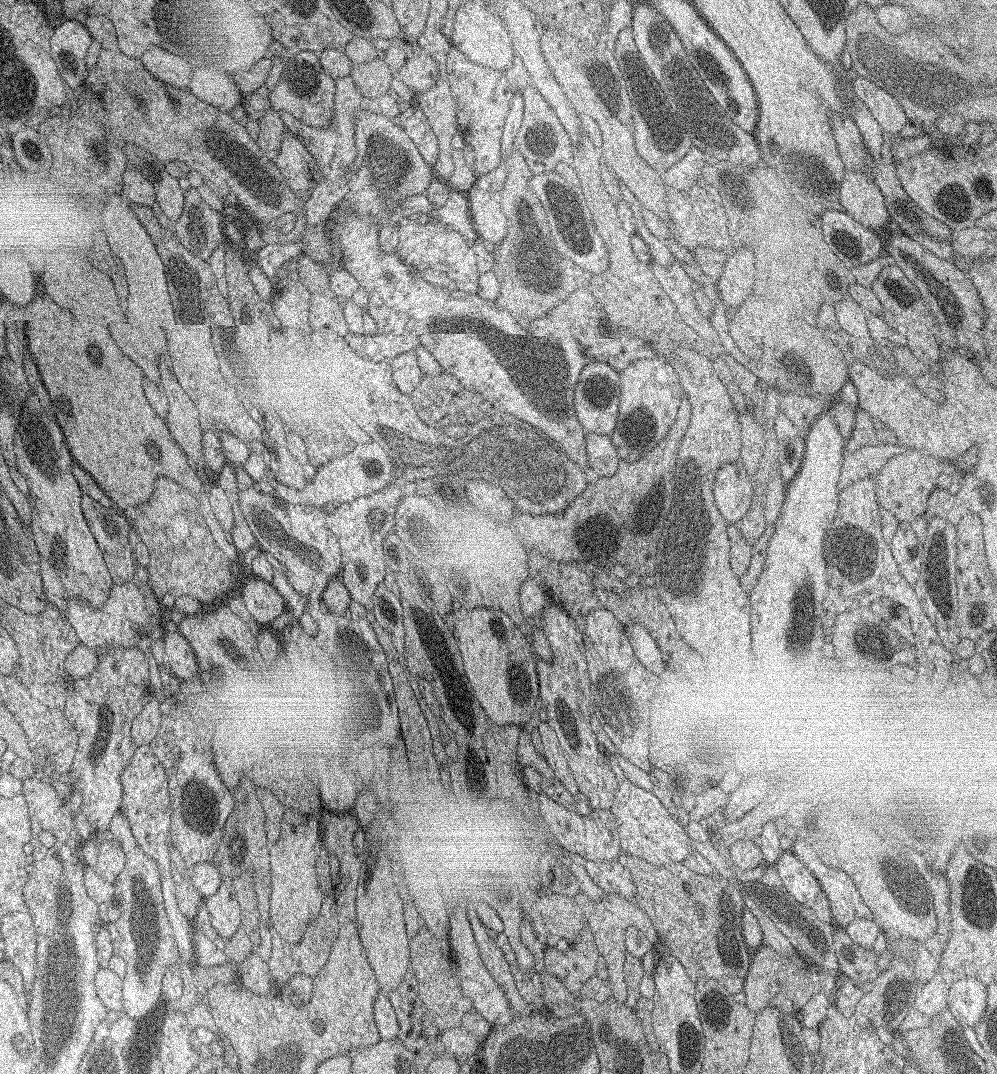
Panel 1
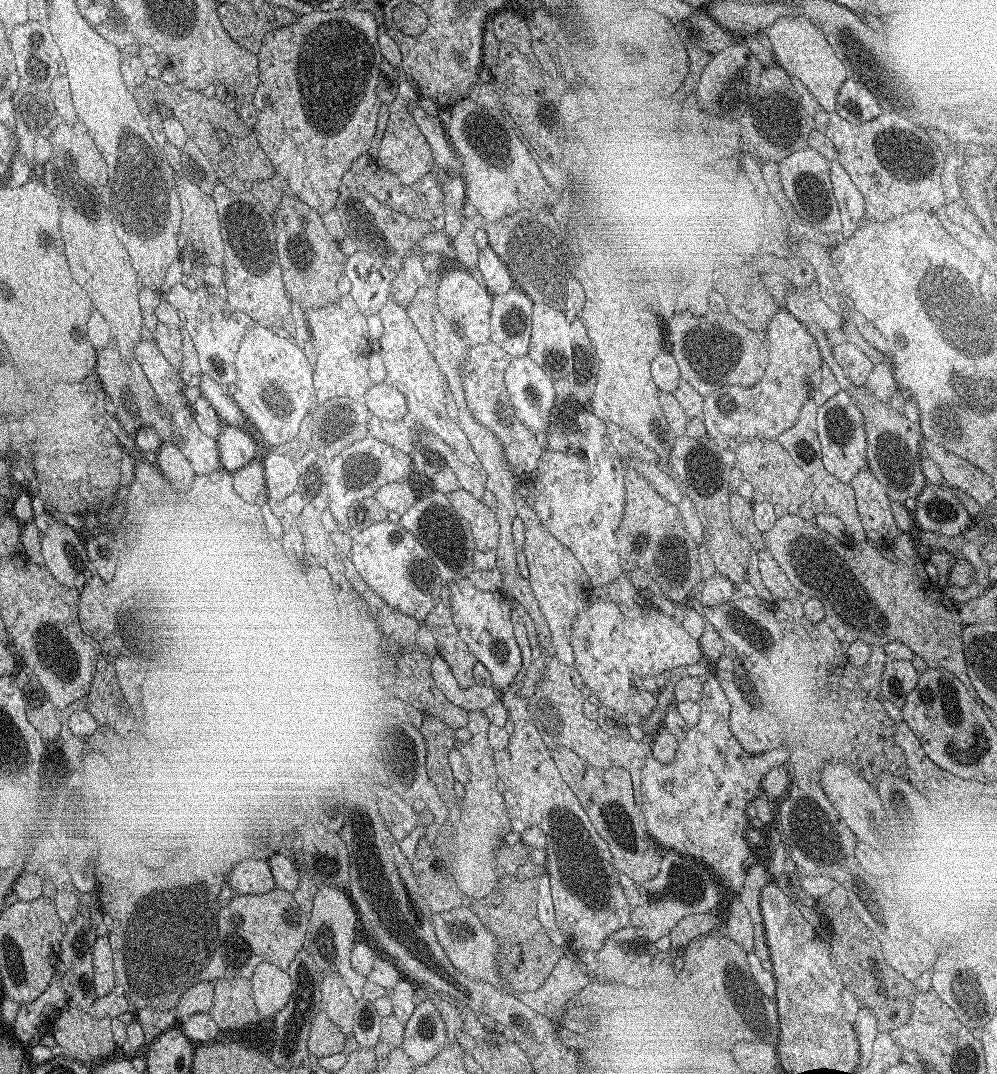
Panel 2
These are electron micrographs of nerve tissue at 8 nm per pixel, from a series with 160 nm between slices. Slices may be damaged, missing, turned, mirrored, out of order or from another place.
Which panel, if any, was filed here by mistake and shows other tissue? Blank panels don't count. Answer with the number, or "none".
none

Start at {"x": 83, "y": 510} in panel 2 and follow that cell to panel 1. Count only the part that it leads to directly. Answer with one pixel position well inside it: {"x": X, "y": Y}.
{"x": 183, "y": 552}

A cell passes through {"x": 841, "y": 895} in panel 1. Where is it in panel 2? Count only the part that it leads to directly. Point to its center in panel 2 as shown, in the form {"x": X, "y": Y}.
{"x": 758, "y": 731}

